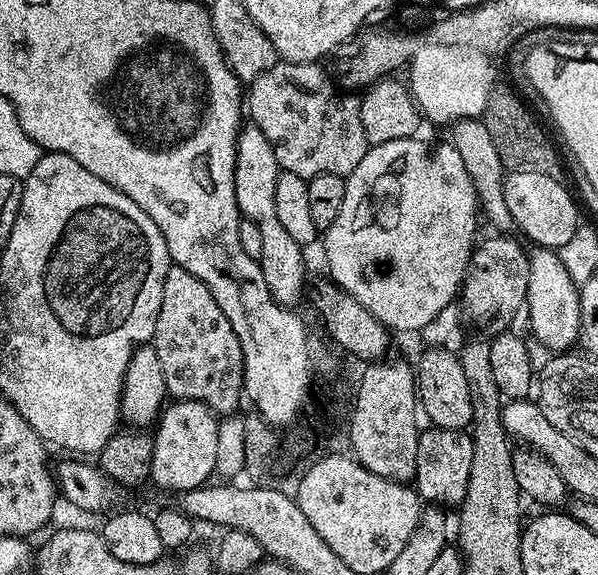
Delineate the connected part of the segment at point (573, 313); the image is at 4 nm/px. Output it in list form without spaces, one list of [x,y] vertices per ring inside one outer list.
[[[550,248],[529,251],[530,275],[524,303],[524,314],[530,317],[532,338],[544,344],[551,352],[566,352],[579,345],[582,337],[582,309],[579,283],[568,276],[568,268]]]

